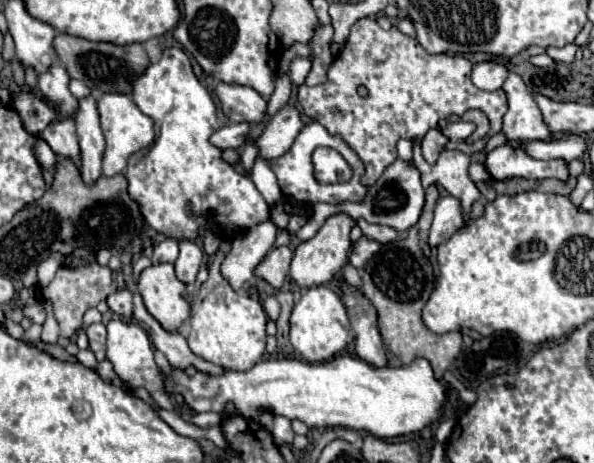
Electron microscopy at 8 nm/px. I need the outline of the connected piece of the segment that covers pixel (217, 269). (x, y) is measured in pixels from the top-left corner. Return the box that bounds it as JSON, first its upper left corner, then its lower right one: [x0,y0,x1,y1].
[187,242,267,372]

